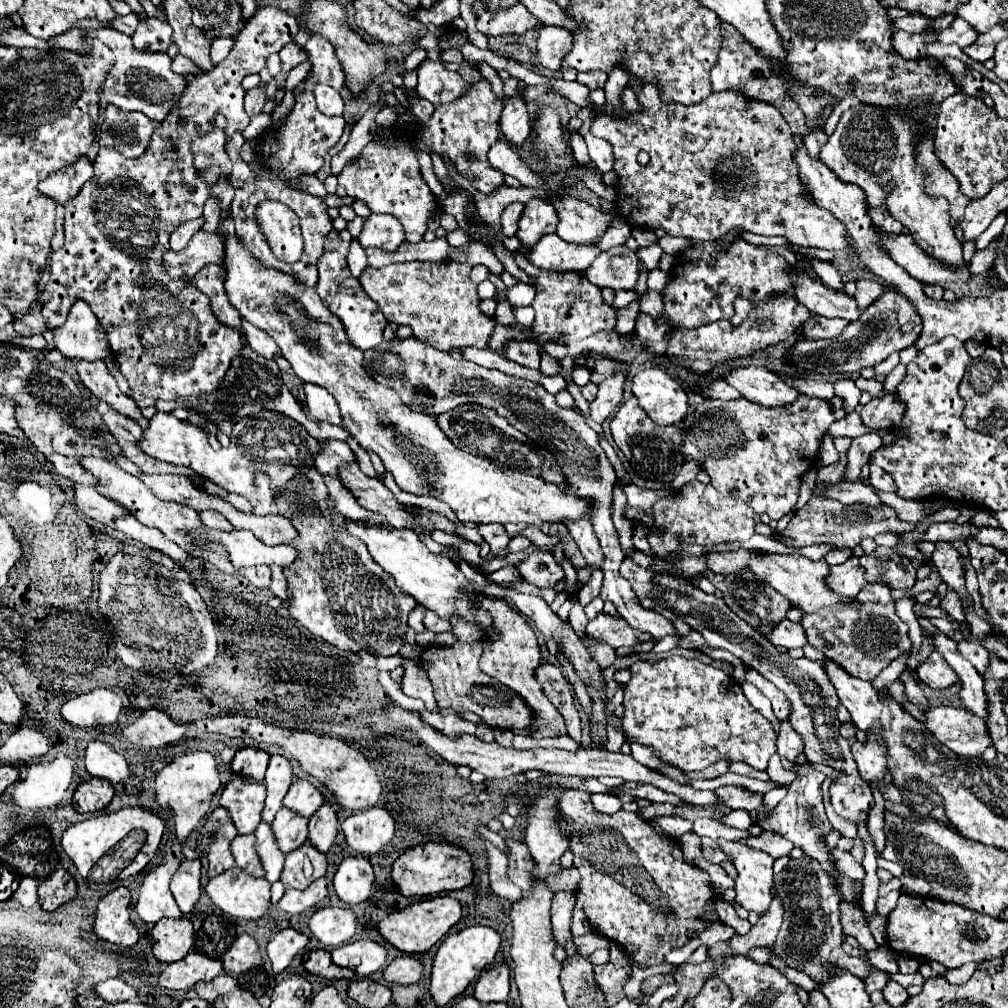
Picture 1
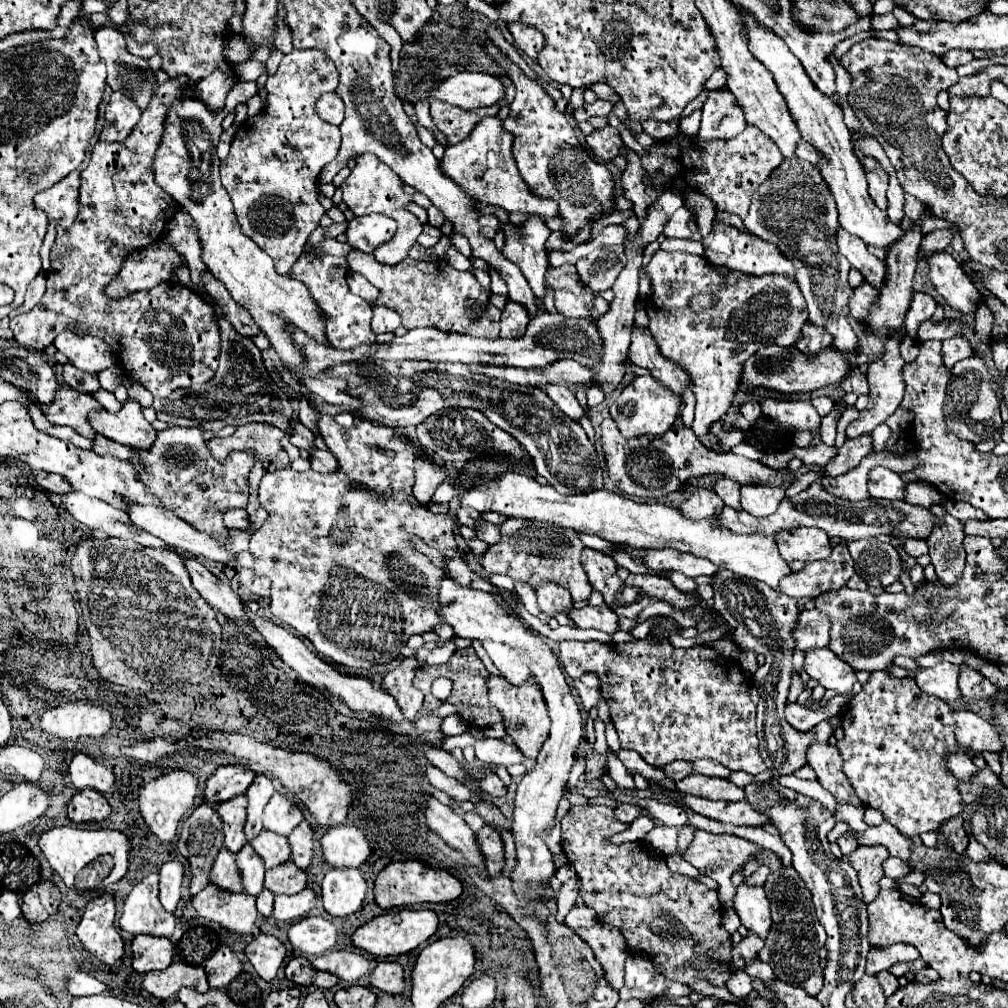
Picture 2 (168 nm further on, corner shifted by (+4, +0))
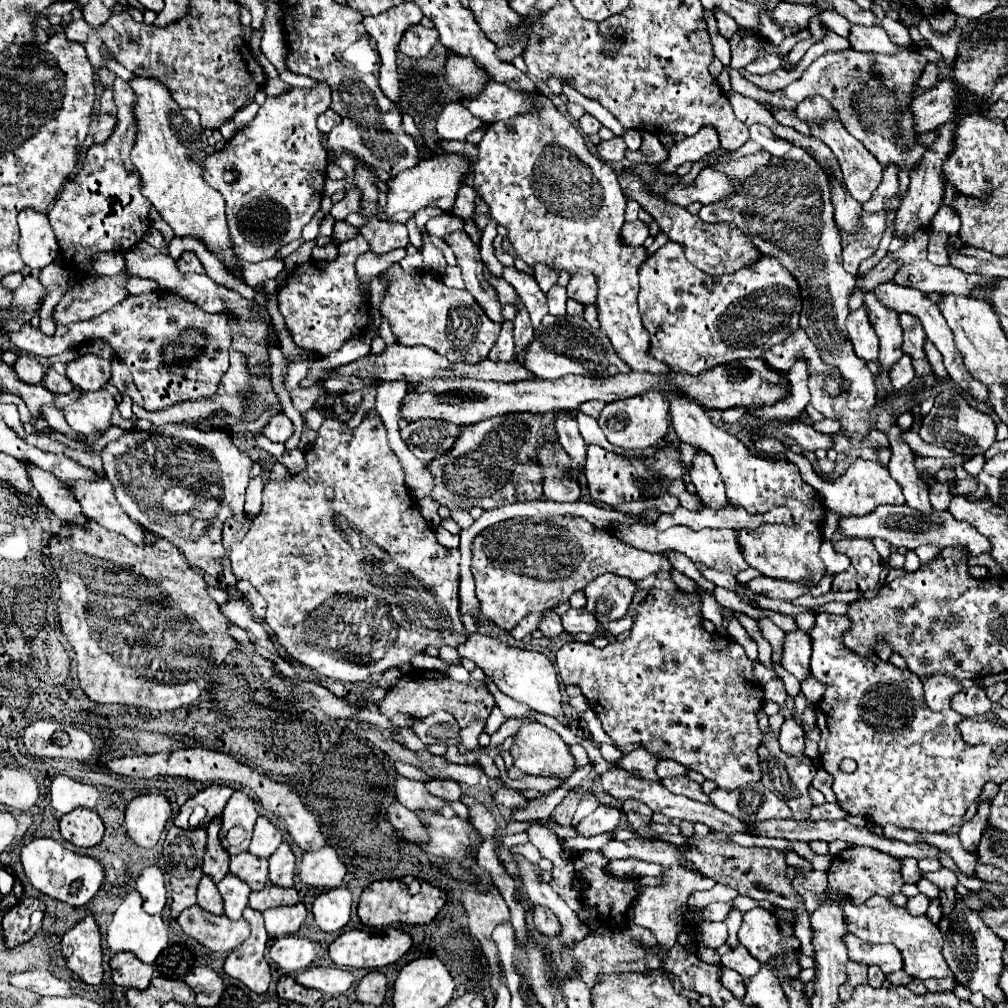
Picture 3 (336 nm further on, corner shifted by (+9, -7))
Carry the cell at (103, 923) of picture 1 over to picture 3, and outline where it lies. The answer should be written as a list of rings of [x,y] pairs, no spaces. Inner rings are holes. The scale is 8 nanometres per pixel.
[[[87,914],[75,928],[71,928],[61,940],[61,954],[67,966],[85,984],[99,984],[103,978],[101,968],[101,932],[91,914]]]

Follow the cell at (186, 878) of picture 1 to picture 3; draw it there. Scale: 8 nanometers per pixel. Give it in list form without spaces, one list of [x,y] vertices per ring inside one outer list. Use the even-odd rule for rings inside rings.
[[[149,866],[139,874],[139,878],[135,882],[135,890],[141,894],[143,910],[147,914],[163,912],[165,902],[167,902],[167,890],[165,890],[163,874],[157,866]]]

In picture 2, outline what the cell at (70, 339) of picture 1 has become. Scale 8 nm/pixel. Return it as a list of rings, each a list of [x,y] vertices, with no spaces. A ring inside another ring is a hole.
[[[74,325],[66,327],[54,341],[56,349],[68,357],[68,361],[88,373],[100,373],[114,365],[110,347],[100,337],[82,335]]]

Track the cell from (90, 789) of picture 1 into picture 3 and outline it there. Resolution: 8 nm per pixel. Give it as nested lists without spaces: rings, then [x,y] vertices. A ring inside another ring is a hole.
[[[77,808],[61,818],[61,836],[79,848],[99,844],[103,840],[103,830],[103,822],[95,810]]]

